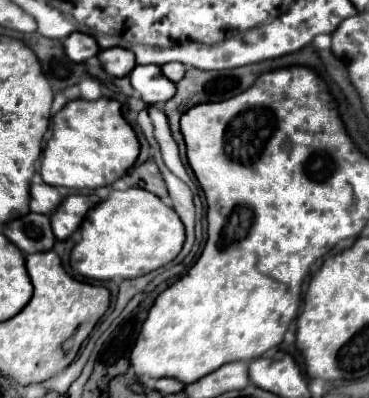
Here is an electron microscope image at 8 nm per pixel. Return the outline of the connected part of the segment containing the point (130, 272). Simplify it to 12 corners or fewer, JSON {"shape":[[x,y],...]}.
{"shape":[[113,191],[81,225],[71,267],[131,279],[177,257],[179,215]]}

